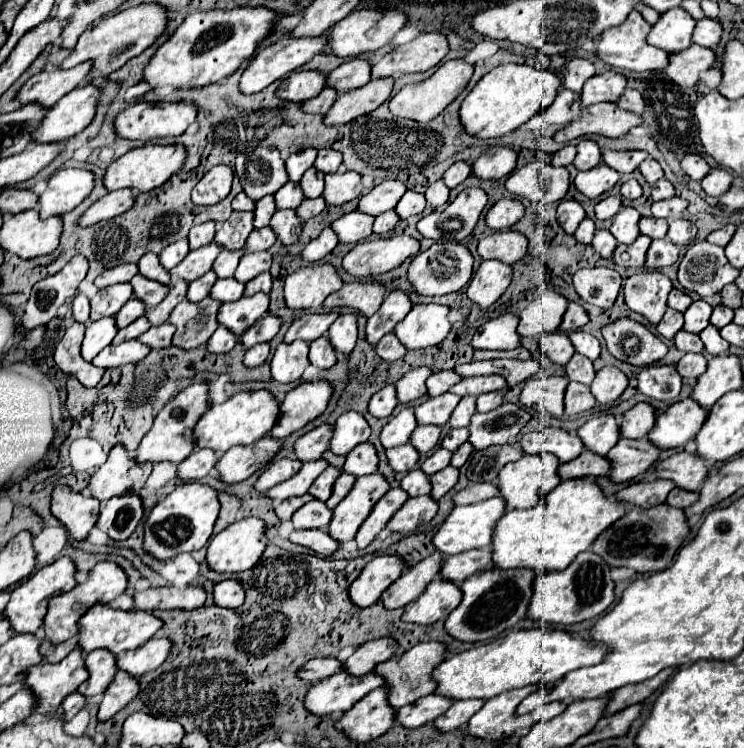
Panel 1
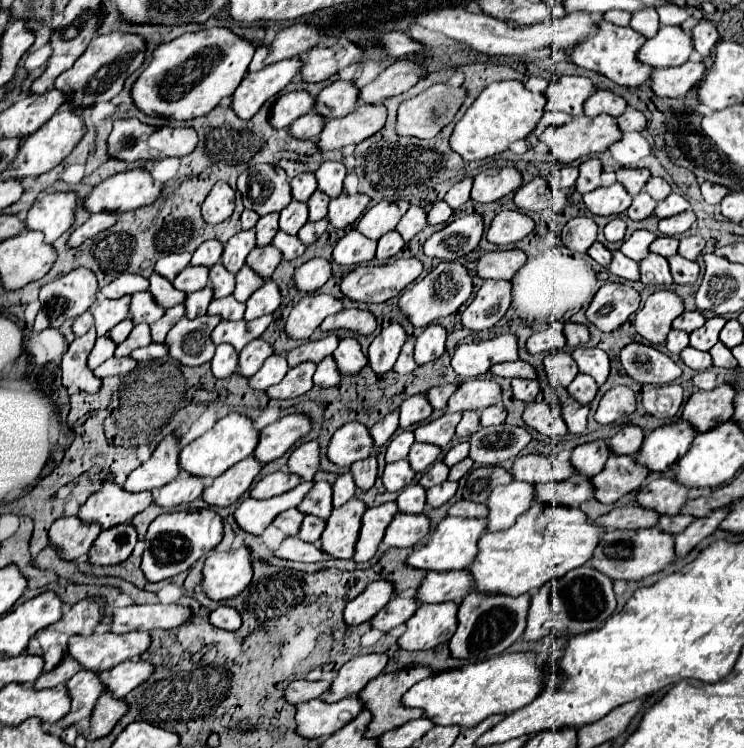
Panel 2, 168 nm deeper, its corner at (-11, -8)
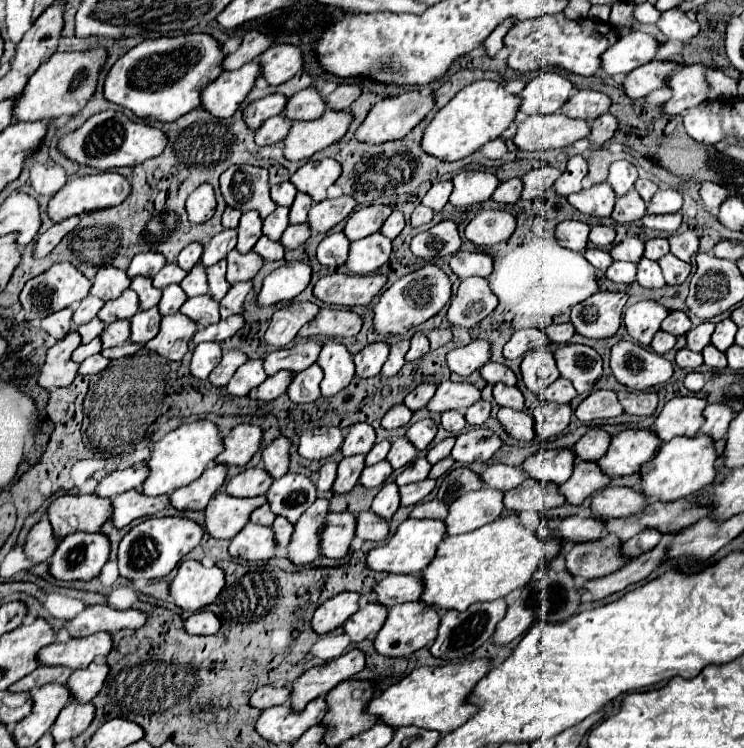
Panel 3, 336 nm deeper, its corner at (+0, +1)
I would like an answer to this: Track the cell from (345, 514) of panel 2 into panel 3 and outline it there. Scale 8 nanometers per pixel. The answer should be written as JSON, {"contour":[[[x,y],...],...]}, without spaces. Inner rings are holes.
{"contour":[[[316,499],[294,523],[288,545],[288,559],[294,565],[308,565],[320,557],[320,521],[328,515],[328,501]]]}

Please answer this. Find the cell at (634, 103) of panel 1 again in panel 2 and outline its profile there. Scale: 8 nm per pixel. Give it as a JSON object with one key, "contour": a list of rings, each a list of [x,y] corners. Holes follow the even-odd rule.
{"contour":[[[627,108],[627,110],[617,118],[617,122],[619,122],[619,128],[621,128],[623,132],[631,132],[631,130],[641,132],[641,130],[645,130],[645,126],[647,126],[645,114],[641,114],[641,110],[635,110],[635,108]]]}

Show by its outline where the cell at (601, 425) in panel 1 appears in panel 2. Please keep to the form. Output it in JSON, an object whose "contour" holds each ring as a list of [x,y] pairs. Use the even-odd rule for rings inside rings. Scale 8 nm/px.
{"contour":[[[599,438],[593,442],[579,444],[571,454],[571,462],[577,472],[593,478],[595,474],[599,474],[599,470],[603,470],[609,456],[611,456],[611,448],[609,448],[607,440]]]}

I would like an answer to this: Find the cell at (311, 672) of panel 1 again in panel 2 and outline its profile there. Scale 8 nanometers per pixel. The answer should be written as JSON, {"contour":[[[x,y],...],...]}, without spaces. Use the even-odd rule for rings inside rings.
{"contour":[[[295,680],[295,682],[291,682],[287,686],[285,698],[287,698],[287,702],[297,706],[297,704],[309,702],[313,698],[319,698],[325,690],[329,690],[329,686],[331,686],[331,682],[325,682],[325,680],[315,680],[315,682],[311,682],[311,680]]]}

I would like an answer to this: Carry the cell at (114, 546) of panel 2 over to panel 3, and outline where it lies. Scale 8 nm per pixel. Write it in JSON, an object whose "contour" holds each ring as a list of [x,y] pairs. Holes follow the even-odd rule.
{"contour":[[[72,533],[58,541],[54,555],[48,559],[48,573],[58,581],[90,581],[100,575],[108,553],[110,541],[102,533]]]}

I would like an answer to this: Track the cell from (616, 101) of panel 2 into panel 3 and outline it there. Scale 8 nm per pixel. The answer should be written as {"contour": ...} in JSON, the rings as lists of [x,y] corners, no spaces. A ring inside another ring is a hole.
{"contour":[[[576,91],[564,105],[562,105],[562,113],[566,117],[574,117],[574,119],[584,119],[584,121],[594,121],[596,117],[600,117],[602,113],[606,113],[610,107],[610,97],[598,91]]]}

